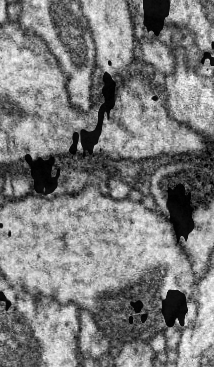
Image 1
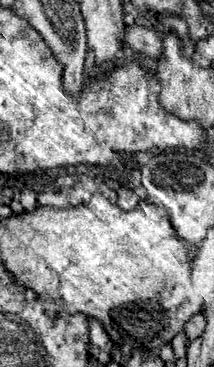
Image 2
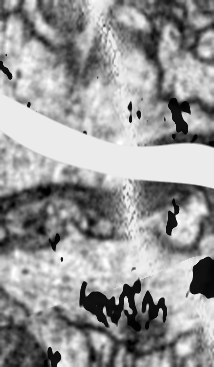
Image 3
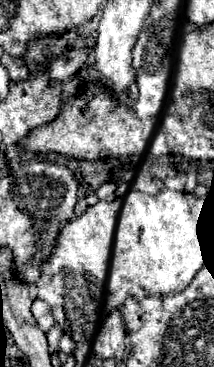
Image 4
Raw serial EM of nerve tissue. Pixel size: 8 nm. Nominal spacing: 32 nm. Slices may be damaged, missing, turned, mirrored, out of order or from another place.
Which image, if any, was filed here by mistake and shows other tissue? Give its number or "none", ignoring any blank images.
none

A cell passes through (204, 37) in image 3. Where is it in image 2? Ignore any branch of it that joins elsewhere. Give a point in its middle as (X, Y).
(208, 50)

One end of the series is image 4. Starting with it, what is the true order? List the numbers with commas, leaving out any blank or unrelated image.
4, 1, 2, 3

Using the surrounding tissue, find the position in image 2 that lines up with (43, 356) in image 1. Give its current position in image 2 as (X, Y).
(51, 365)

